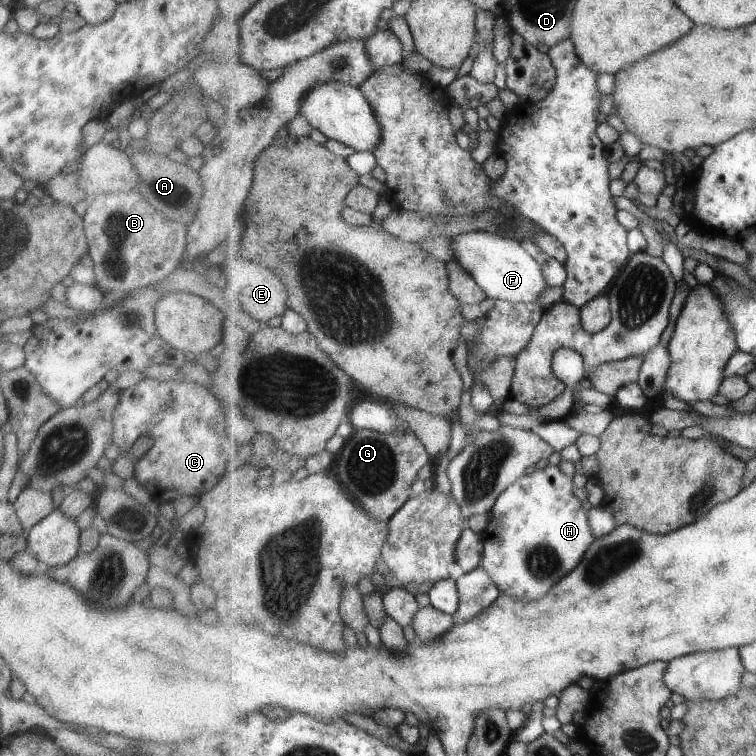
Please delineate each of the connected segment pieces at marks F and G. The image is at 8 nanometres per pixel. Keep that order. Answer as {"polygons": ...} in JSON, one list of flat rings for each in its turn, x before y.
{"polygons":[[[470,230,455,234,454,251,456,260,490,298,514,303,534,303,539,294,549,287,539,264,532,254,517,239,491,231]],[[354,428,354,432,346,439,347,446,343,452,343,458,337,462,339,466,339,478,347,486,349,494,363,506,363,510,378,521,388,521,391,517,402,508,403,505,413,495,413,484,419,476,419,471,431,460,432,456,428,453,426,446,423,444,413,429,406,433,382,433,371,429]]]}

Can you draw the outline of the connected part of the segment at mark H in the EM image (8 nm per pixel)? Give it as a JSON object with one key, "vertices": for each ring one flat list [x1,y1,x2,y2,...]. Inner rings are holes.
{"vertices":[[557,466,535,469,532,473,518,478,493,505,489,512,488,525,483,530,484,551,481,566,490,574,500,591,516,599,536,601,543,598,552,588,565,578,586,556,587,550,595,542,589,511,573,492,573,479]]}

